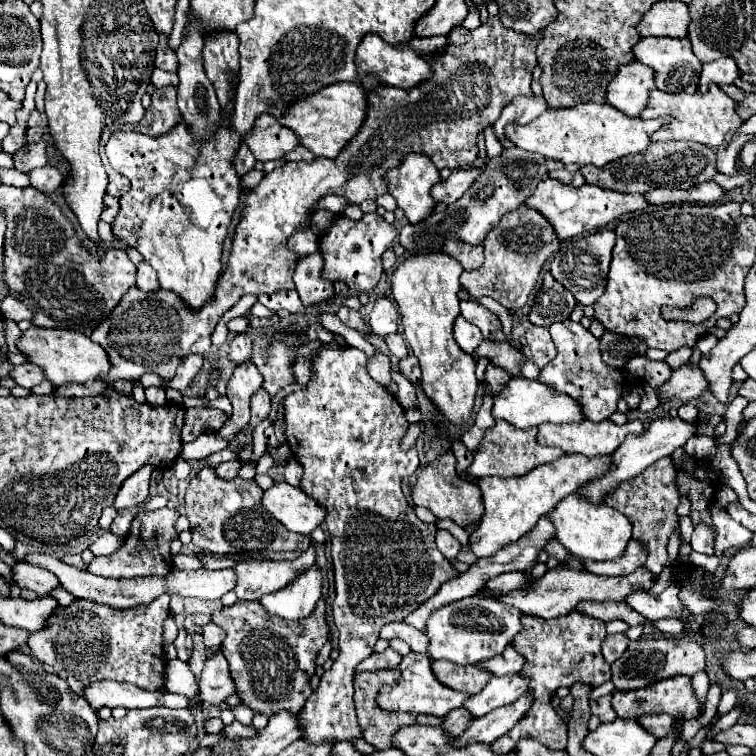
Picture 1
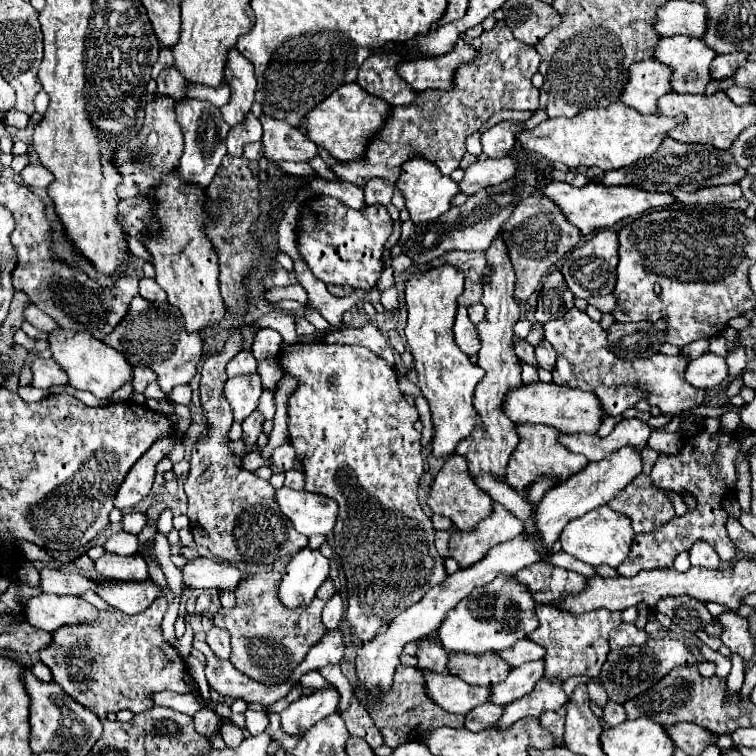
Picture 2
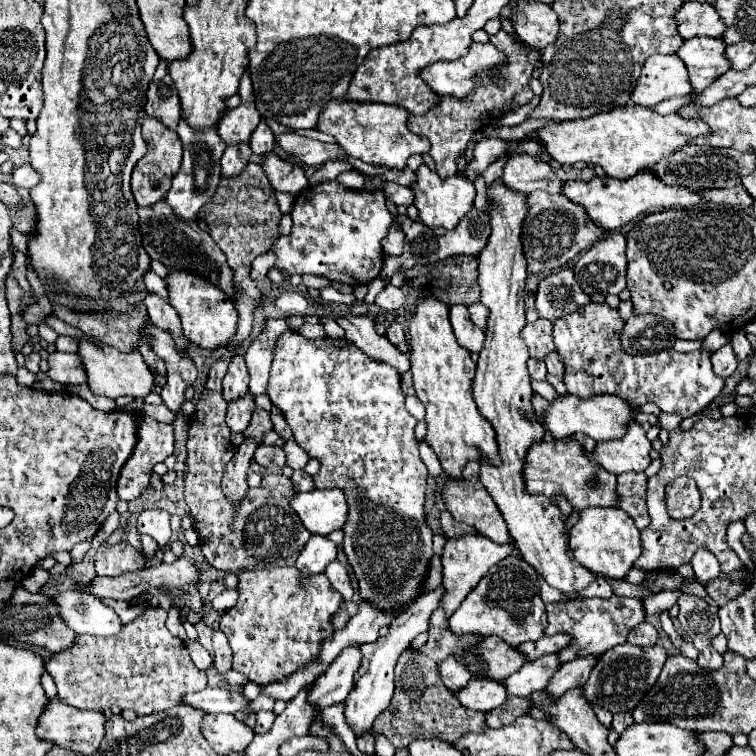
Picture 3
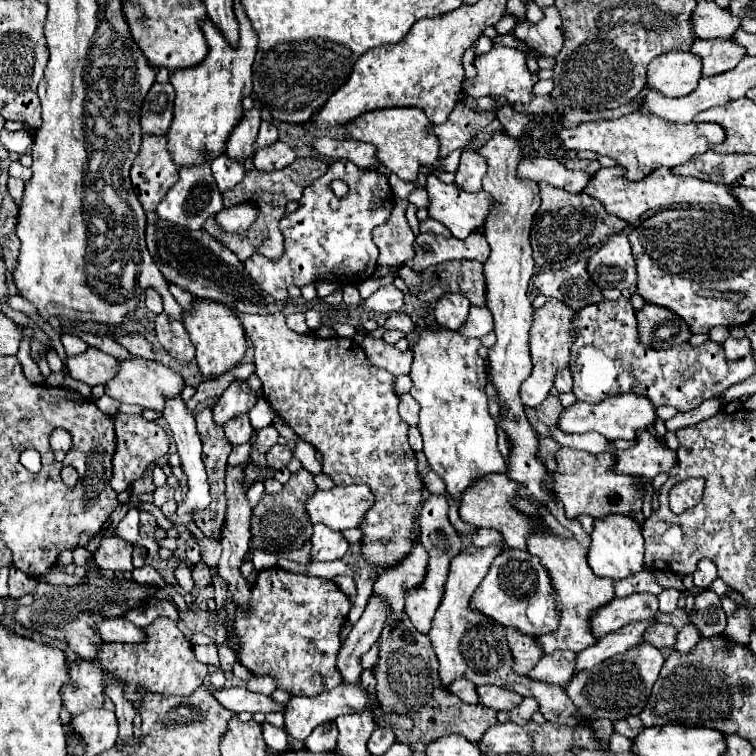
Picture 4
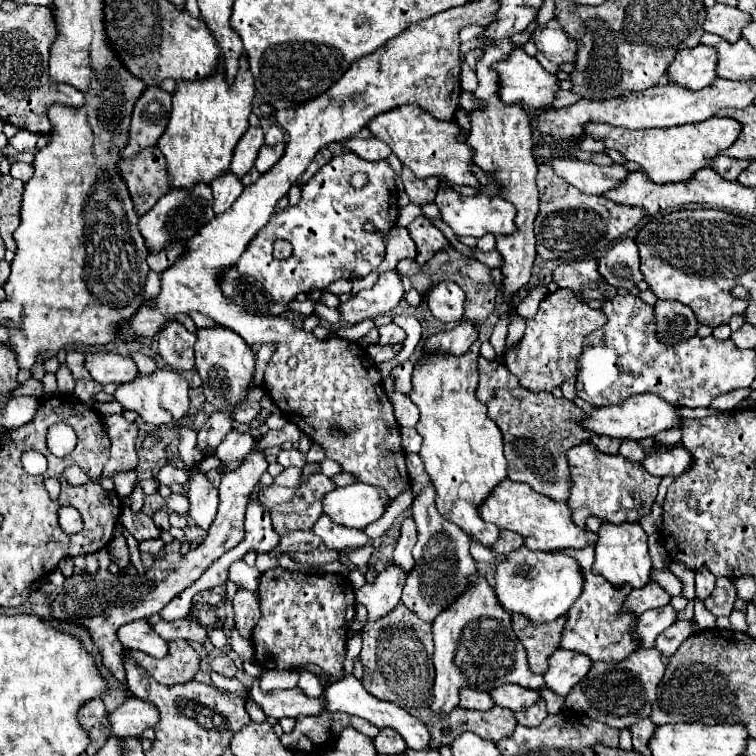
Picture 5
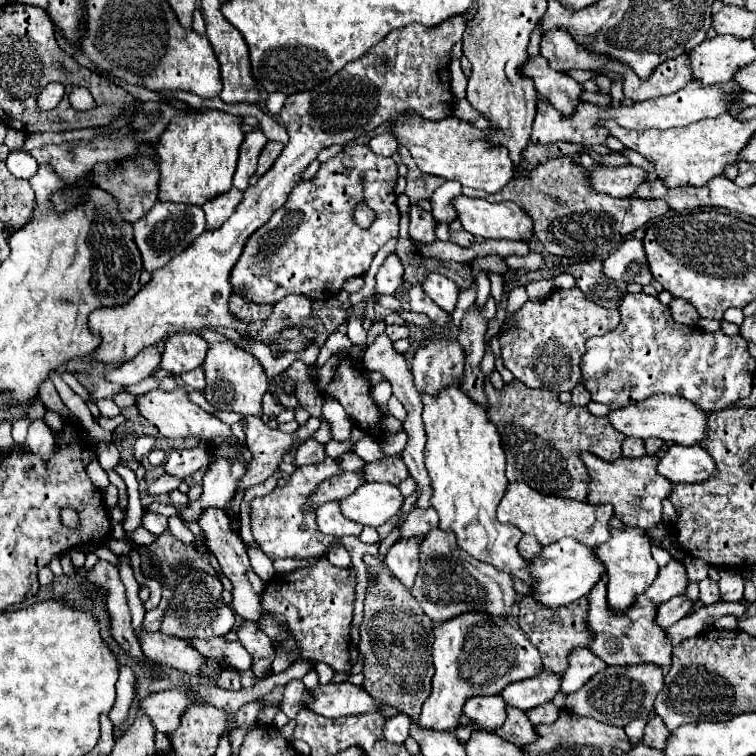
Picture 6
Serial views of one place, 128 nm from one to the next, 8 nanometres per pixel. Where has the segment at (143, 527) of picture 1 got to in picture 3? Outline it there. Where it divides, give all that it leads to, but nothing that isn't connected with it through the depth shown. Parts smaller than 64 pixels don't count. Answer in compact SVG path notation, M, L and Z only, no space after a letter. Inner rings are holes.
M128 542L102 544L96 552L95 571L98 576L116 577L145 567L146 558Z

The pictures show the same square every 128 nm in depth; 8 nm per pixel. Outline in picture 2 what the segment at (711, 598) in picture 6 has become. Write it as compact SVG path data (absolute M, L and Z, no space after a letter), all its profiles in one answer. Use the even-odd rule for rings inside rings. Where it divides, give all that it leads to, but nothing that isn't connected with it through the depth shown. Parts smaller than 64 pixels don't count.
M698 540L692 546L692 550L690 550L690 562L692 562L692 566L710 568L710 570L716 570L720 566L720 558L718 558L716 550L710 544L702 542L702 540Z

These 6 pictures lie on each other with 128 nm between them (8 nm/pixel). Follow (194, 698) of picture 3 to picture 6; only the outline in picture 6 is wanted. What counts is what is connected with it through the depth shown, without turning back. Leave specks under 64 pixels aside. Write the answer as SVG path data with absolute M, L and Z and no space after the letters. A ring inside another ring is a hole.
M328 682L314 688L312 694L314 702L308 708L326 718L364 714L380 708L380 700L372 700L372 696L368 696L362 686L354 686L350 682Z

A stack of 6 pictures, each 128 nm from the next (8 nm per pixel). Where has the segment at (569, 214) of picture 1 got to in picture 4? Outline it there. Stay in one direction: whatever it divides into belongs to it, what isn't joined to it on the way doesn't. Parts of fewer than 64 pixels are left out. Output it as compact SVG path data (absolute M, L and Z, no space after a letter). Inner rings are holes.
M614 166L614 168L600 168L590 184L584 190L592 198L600 200L606 208L608 214L614 214L626 222L636 222L644 212L648 210L666 210L670 204L690 204L690 206L700 206L700 204L718 204L722 208L740 208L740 202L732 196L732 186L728 184L716 184L710 180L700 180L694 176L676 176L670 168L658 168L650 176L646 176L640 182L628 180L624 176L624 168Z

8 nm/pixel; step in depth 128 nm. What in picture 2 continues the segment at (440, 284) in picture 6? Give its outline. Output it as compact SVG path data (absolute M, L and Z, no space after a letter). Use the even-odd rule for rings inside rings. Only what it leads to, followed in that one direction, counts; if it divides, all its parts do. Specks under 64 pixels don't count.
M458 306L456 322L454 322L454 334L456 334L456 344L460 346L460 350L464 354L472 356L472 354L478 352L478 348L480 348L478 332L476 332L476 326L468 320L468 314L466 314L464 306Z

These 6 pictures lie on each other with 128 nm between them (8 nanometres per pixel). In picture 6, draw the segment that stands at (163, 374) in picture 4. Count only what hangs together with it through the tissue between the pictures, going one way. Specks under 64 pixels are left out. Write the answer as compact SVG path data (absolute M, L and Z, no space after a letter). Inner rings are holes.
M176 388L174 392L162 392L162 390L150 390L148 394L138 398L138 408L140 414L158 428L160 436L164 438L190 438L196 436L196 440L204 440L204 444L208 444L208 448L212 448L212 456L214 460L218 458L228 458L228 460L244 460L244 464L248 466L252 462L252 452L248 450L246 444L240 444L236 440L236 436L232 434L230 426L224 424L222 420L218 420L214 414L208 414L206 410L202 410L200 406L196 406L194 402L188 400L188 392L184 388Z

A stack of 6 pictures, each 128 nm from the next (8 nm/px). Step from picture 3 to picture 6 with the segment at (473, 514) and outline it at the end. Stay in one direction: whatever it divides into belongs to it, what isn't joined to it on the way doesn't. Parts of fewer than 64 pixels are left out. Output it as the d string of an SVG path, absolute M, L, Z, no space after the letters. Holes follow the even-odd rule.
M514 482L506 490L508 494L502 498L498 504L498 520L500 522L510 522L516 528L520 528L524 534L532 534L538 538L542 546L554 544L560 538L572 536L580 544L586 546L600 546L602 542L610 540L610 520L612 516L612 506L592 506L588 502L578 502L578 500L568 500L568 498L558 498L558 496L544 496L524 482Z

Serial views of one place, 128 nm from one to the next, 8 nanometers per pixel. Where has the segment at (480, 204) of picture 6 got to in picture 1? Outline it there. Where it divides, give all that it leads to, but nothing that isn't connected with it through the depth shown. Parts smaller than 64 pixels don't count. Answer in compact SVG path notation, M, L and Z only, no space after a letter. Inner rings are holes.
M406 156L402 164L396 170L390 170L384 178L388 180L390 194L404 210L408 222L418 224L434 212L438 202L432 200L430 190L434 184L442 182L442 178L432 160L428 160L428 156Z

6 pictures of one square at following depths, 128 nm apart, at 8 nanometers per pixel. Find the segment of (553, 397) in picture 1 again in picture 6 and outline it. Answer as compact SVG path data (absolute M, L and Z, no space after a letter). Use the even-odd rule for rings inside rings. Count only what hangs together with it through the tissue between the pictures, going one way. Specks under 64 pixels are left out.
M656 394L630 408L612 410L608 418L618 432L634 438L660 438L664 442L676 442L684 446L696 446L708 438L708 414L682 396Z

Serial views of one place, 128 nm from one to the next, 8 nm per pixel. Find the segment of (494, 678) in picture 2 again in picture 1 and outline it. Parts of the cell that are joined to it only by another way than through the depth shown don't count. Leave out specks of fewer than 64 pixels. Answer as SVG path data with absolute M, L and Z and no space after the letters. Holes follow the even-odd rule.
M436 660L436 662L432 662L432 670L444 686L460 690L460 692L468 692L468 694L478 694L492 678L478 664L460 666L460 664L452 664L448 660Z

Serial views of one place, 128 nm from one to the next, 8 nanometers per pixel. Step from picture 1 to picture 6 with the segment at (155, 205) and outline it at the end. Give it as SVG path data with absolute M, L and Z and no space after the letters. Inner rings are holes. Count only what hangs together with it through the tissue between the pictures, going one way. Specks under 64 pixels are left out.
M232 342L212 344L204 360L206 372L206 400L218 410L232 410L242 416L262 416L262 398L268 394L268 378L262 364L242 348L232 348Z

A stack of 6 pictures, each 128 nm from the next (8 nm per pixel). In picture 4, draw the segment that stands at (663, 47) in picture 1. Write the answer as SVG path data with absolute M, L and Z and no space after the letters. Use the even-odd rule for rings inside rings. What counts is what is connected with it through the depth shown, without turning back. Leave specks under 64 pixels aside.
M696 38L692 52L702 58L702 74L716 76L736 68L736 64L746 56L744 48L734 40L702 40Z

